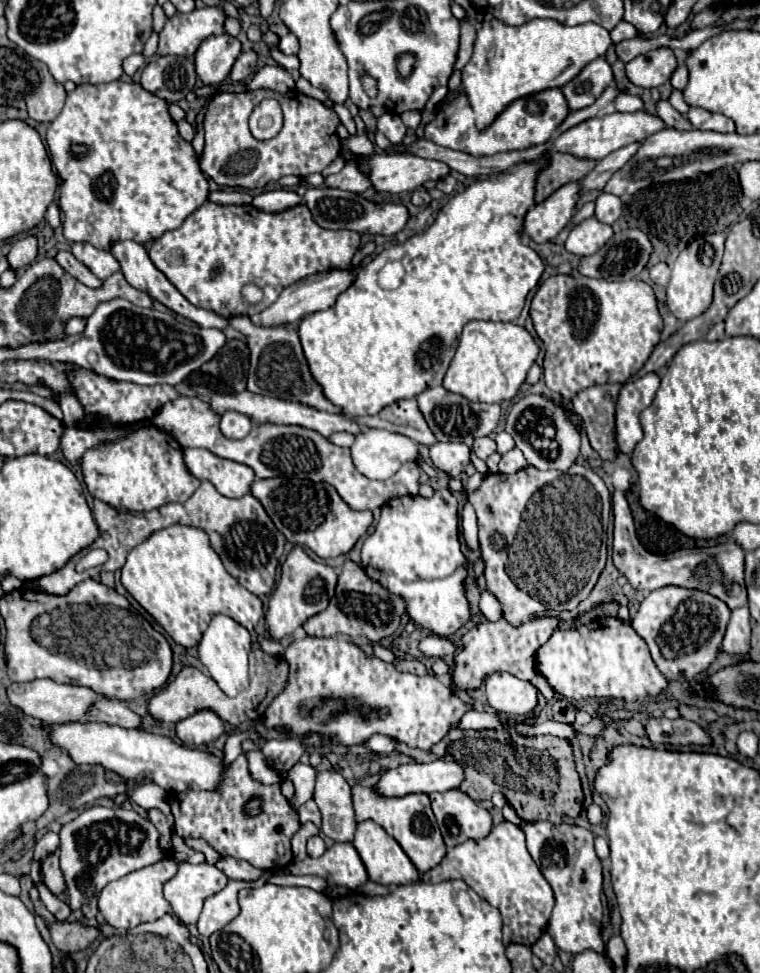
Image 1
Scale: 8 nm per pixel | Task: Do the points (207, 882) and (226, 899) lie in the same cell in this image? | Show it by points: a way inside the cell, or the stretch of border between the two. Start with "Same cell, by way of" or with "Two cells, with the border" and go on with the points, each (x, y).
Two cells, with the border (196, 924), (199, 921), (205, 900), (223, 890), (229, 882)

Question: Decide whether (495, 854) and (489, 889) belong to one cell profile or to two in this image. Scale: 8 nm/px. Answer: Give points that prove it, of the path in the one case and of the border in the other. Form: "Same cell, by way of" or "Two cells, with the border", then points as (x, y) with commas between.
Same cell, by way of (497, 875)

